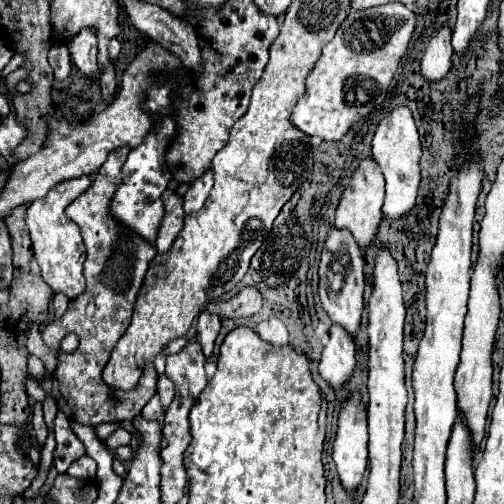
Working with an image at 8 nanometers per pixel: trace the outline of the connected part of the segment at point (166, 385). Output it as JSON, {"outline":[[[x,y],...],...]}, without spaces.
{"outline":[[[163,374],[163,376],[159,378],[159,382],[157,382],[157,390],[159,390],[159,396],[161,396],[163,408],[167,408],[167,406],[171,404],[173,396],[175,396],[175,386],[173,386],[173,382],[171,382],[165,374]]]}

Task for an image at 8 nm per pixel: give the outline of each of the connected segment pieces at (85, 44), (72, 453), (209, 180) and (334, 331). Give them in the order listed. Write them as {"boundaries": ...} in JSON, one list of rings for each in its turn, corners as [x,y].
{"boundaries":[[[[83,28],[79,34],[67,40],[67,48],[75,66],[83,74],[93,74],[97,70],[97,34],[95,28]]],[[[57,412],[57,418],[55,418],[55,438],[57,438],[57,444],[54,451],[53,466],[59,474],[64,474],[75,460],[85,456],[85,446],[71,432],[69,420],[63,412]]],[[[207,170],[201,178],[197,178],[193,182],[193,186],[183,196],[183,200],[185,200],[185,204],[183,204],[185,214],[191,214],[191,212],[197,212],[199,208],[203,208],[207,196],[211,192],[211,188],[213,188],[213,172]]],[[[331,326],[331,338],[321,354],[319,374],[333,388],[341,390],[355,372],[357,344],[341,326]]]]}

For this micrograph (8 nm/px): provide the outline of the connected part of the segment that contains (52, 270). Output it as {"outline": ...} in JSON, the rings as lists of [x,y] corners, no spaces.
{"outline":[[[79,176],[75,180],[65,180],[57,184],[45,198],[35,200],[27,208],[27,226],[33,240],[33,252],[41,266],[43,280],[53,288],[53,292],[63,292],[71,300],[77,298],[85,290],[85,276],[83,276],[83,262],[85,262],[85,246],[81,238],[79,226],[65,216],[65,208],[91,184],[91,176]]]}

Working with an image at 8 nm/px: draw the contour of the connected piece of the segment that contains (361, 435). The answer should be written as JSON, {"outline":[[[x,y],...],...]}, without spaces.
{"outline":[[[351,396],[339,414],[337,438],[333,444],[333,462],[337,466],[345,492],[355,492],[367,470],[367,410],[361,398]]]}

